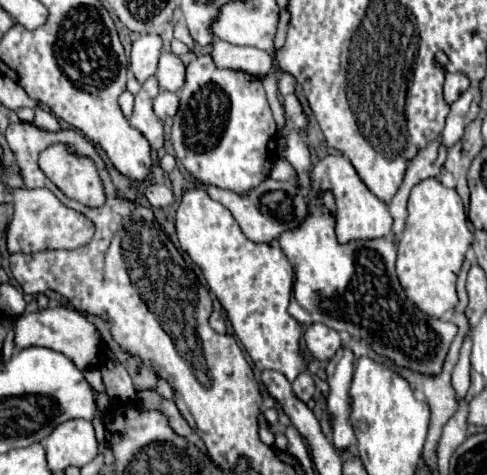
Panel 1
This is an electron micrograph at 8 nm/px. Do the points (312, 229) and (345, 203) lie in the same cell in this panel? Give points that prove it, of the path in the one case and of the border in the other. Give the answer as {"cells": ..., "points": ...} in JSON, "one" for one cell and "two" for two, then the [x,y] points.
{"cells":"two","points":[[310,197],[316,198],[327,192],[332,193],[335,203],[335,232],[341,244],[350,243],[350,241],[367,241],[391,236]]}

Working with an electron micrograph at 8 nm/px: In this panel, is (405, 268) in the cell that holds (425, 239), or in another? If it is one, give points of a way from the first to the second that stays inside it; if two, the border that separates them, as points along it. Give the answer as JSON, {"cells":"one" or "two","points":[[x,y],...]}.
{"cells":"one","points":[[425,254]]}

